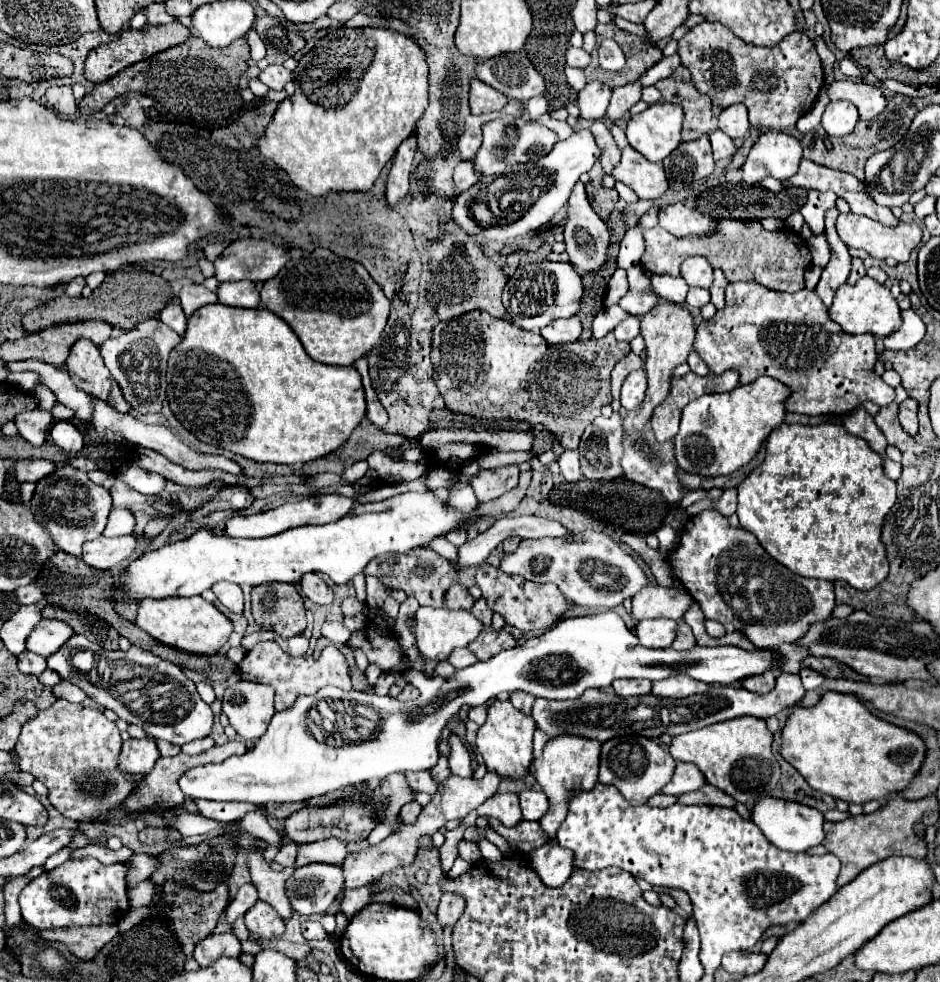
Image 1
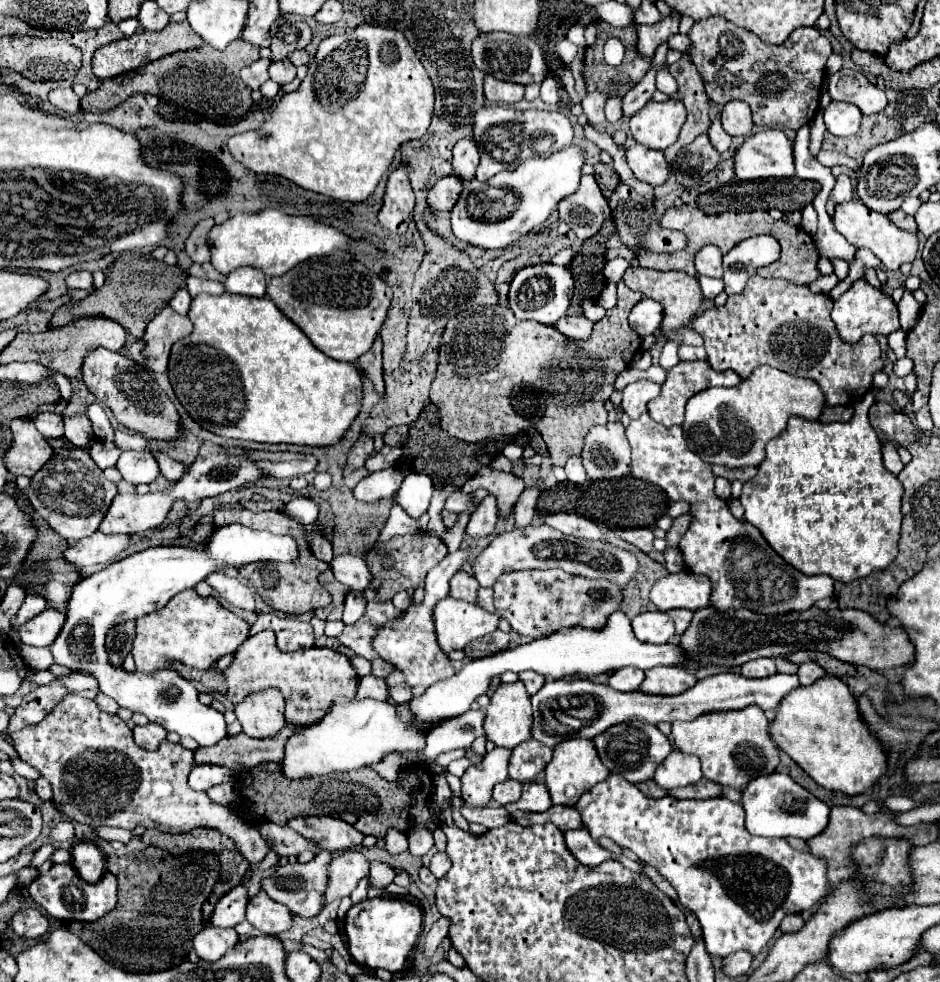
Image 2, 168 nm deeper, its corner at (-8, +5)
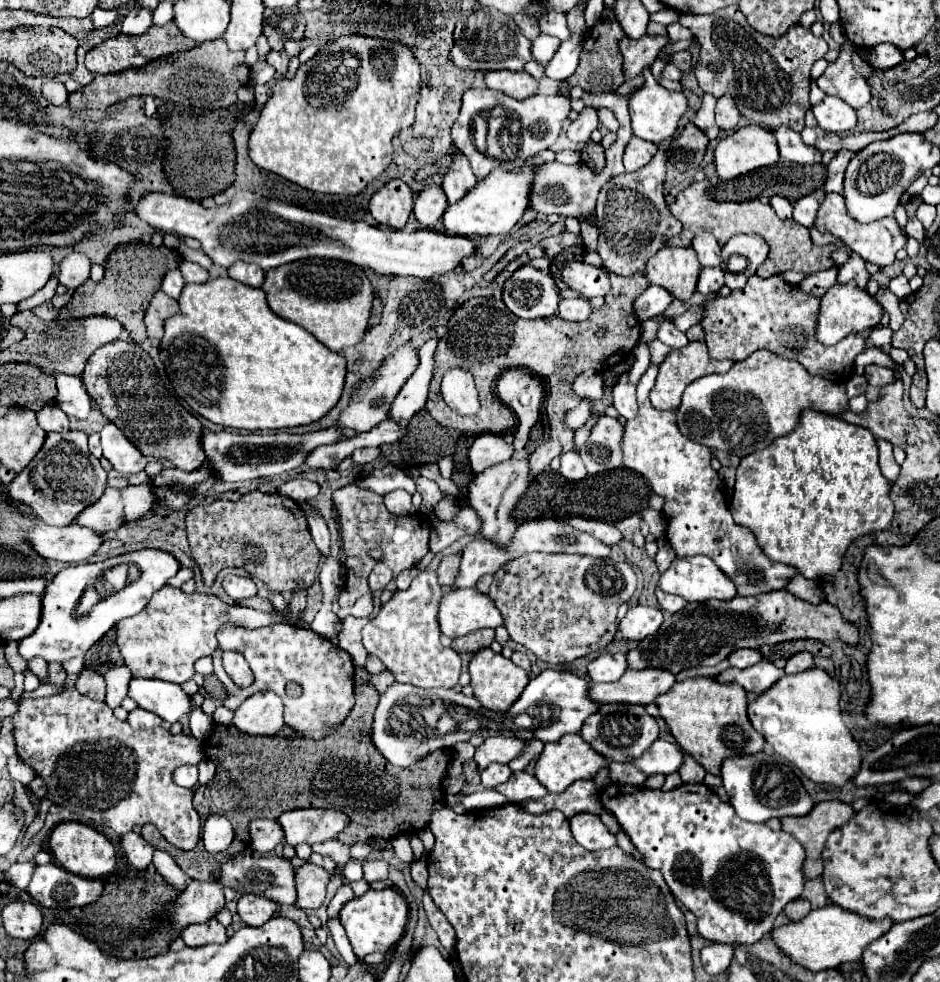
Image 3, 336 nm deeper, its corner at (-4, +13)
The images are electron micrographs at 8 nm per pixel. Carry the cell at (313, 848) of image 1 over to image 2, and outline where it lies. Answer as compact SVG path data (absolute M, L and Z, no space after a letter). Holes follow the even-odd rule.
M264 822L260 826L260 834L264 838L268 838L270 848L274 852L278 852L280 856L298 856L304 850L312 850L318 852L316 844L312 844L310 840L304 840L304 836L300 836L298 832L294 832L288 826L278 826L278 824L268 824Z

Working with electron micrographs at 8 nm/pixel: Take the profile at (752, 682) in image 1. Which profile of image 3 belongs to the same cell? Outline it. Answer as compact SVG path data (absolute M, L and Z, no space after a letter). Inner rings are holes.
M738 650L738 652L732 652L728 656L728 662L730 666L736 666L736 668L748 668L748 666L754 666L762 660L762 654L758 650Z

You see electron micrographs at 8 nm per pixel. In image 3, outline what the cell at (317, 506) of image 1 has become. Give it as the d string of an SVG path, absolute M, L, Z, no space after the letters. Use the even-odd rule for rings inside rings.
M386 466L386 468L380 468L380 470L374 470L372 474L364 474L356 480L356 484L360 488L370 488L378 494L386 494L386 492L392 492L392 490L406 490L410 494L416 492L416 484L396 466Z

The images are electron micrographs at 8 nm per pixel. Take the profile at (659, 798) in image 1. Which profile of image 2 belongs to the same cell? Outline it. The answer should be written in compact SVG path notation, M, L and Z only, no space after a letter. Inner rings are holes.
M648 780L648 782L644 782L644 784L640 784L638 786L646 796L652 796L652 798L664 798L664 796L668 796L668 790L664 790L664 788L660 788L654 780Z

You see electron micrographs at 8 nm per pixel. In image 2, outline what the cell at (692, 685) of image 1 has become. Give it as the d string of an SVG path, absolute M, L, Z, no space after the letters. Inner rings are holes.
M652 668L646 672L646 680L640 686L640 692L646 694L662 694L662 696L674 696L682 694L688 688L692 688L698 682L692 670L684 668Z

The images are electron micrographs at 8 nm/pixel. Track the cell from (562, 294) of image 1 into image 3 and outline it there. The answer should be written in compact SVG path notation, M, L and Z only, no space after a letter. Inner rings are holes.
M522 266L506 280L502 300L518 318L538 320L556 314L560 296L552 274Z

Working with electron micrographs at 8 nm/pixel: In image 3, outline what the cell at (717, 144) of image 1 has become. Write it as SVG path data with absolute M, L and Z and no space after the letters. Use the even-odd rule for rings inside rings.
M704 94L702 106L696 110L696 114L694 114L694 118L692 118L692 122L694 122L710 140L718 138L718 132L720 132L720 128L718 128L716 122L714 122L714 106L716 106L716 100L714 100L710 94Z

